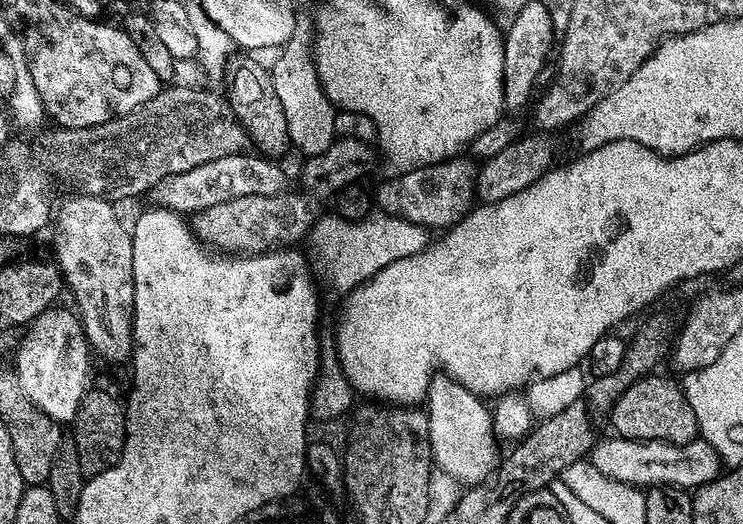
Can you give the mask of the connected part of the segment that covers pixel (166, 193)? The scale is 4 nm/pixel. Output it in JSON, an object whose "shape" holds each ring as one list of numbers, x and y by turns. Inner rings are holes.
{"shape":[[244,152,230,154,226,158,214,158,203,166,194,166,182,174,168,176,158,182,150,193,151,203,158,208,169,208,181,214,195,214,210,206,219,206,234,198,247,196,280,196,289,191,288,176,279,168,275,159,263,154,248,156]]}

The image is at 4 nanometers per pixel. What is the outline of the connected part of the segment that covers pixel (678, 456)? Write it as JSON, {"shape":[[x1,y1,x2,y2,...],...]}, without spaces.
{"shape":[[615,434,609,436,609,440,600,438,593,444,590,451,590,463,599,472,606,474,606,478,614,478,623,484,633,486,673,484,679,488,695,490,703,484,709,484,711,480,717,480,722,475,722,461,719,454,714,450,714,446,710,446,702,439,697,438,685,444,671,444,665,440,631,440]]}

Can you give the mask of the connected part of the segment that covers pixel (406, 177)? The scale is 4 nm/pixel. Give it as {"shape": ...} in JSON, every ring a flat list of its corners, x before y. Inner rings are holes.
{"shape":[[451,158,438,164,427,164,425,168,414,168,411,172,393,175,393,180,386,181,376,192,379,211,389,216,402,216,429,230,451,228,468,215,476,191,477,165,471,159,462,159]]}

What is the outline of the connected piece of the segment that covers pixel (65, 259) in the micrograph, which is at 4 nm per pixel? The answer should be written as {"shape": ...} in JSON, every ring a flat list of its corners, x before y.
{"shape":[[72,194,54,212,56,256,67,288,76,299,75,311,84,328,89,349,97,357,120,364,132,354,132,303,134,302,134,250,127,223,120,221,113,201,103,196]]}

